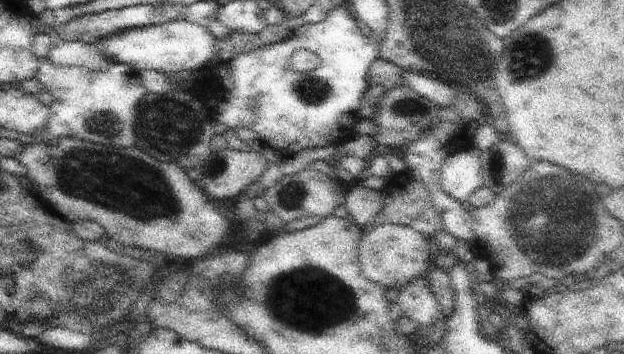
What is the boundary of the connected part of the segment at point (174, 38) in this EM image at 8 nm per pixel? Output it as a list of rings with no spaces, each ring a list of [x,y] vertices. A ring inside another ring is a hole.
[[[175,20],[157,26],[129,28],[125,32],[107,36],[103,42],[99,42],[98,46],[105,52],[105,56],[113,58],[115,63],[127,64],[138,73],[145,70],[171,74],[181,70],[197,73],[205,66],[209,66],[211,60],[217,55],[215,40],[217,38],[207,27],[187,20]]]

